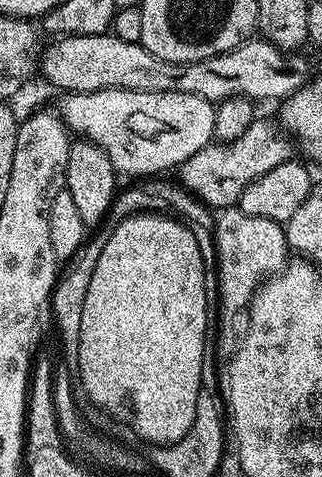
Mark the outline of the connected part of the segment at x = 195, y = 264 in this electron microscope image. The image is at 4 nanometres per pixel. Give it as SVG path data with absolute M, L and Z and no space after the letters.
M137 212L129 218L121 218L112 226L110 240L106 240L106 248L102 248L102 256L98 256L98 268L94 268L94 276L90 278L92 290L87 290L88 302L83 302L84 342L80 342L80 362L84 362L84 382L88 382L88 390L92 390L92 398L96 398L96 402L104 402L108 410L116 410L116 414L124 414L124 418L128 418L128 422L132 422L132 426L136 426L140 434L148 434L148 438L156 438L156 442L176 442L196 419L202 368L206 365L204 333L208 330L210 284L204 275L202 252L198 252L198 240L194 240L194 232L190 232L190 228L186 228L176 217L163 212Z

